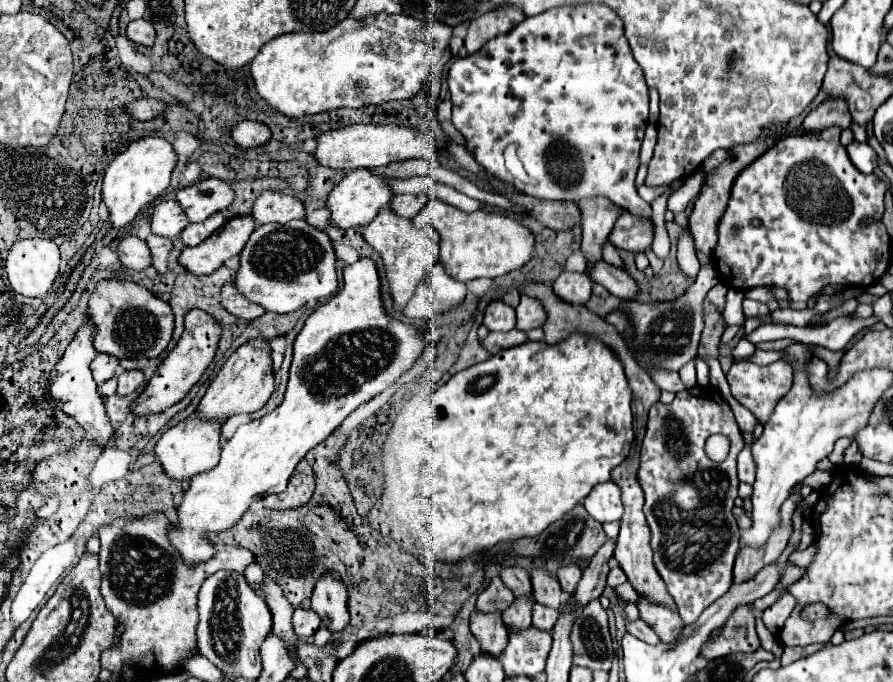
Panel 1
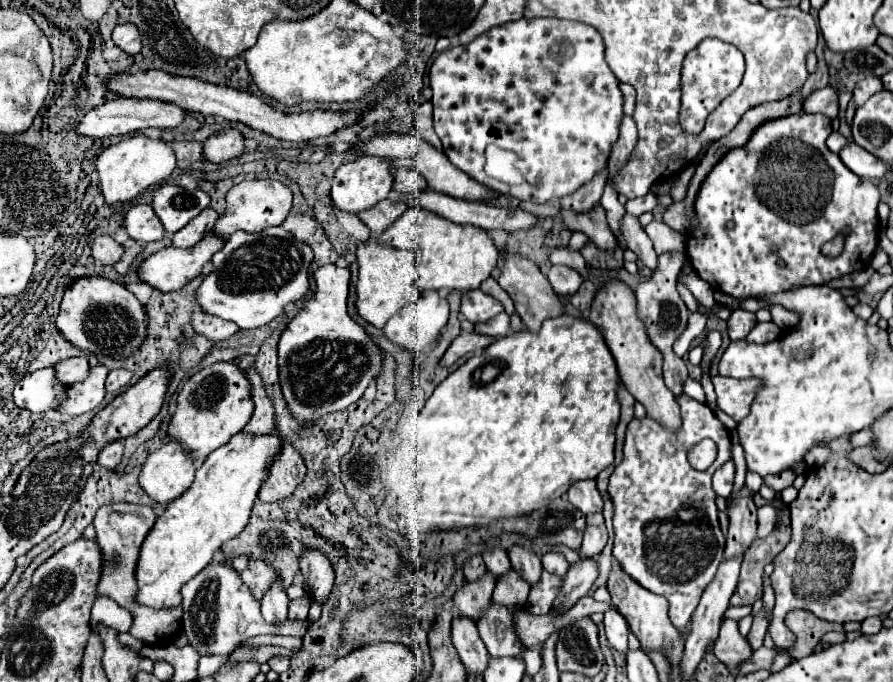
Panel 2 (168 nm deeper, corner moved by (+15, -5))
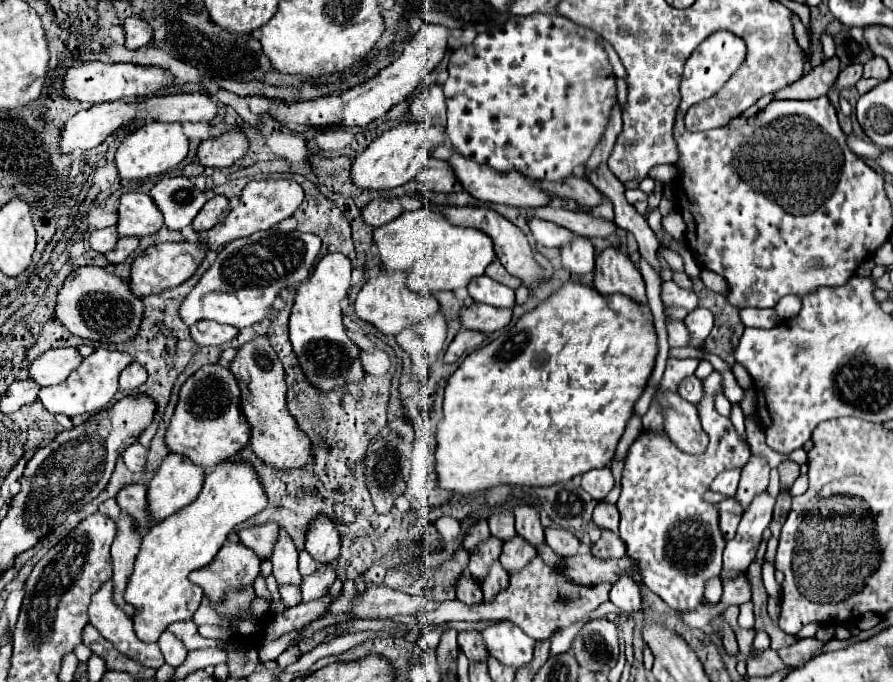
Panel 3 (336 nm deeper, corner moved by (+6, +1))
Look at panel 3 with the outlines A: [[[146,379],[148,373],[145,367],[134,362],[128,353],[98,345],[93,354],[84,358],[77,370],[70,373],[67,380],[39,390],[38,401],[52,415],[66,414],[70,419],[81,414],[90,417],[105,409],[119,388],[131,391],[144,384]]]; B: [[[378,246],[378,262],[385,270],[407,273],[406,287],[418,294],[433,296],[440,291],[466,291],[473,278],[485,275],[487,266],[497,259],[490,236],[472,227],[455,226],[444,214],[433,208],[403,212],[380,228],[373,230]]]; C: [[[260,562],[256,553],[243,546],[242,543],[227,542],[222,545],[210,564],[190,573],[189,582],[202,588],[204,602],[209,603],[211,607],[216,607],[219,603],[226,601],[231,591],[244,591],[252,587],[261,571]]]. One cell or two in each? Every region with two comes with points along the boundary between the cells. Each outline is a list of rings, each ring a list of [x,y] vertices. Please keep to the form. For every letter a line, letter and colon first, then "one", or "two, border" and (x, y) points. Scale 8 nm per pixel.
A: two, border (133, 361), (119, 374), (119, 387)
B: one
C: one

